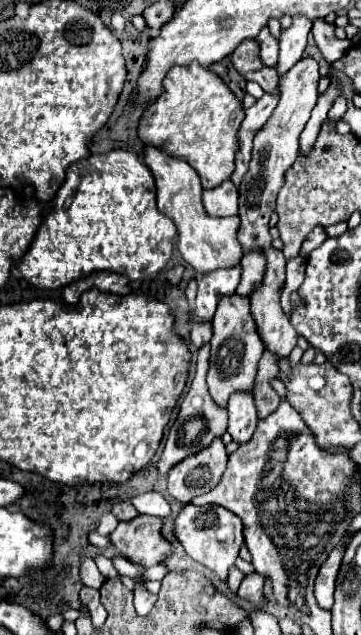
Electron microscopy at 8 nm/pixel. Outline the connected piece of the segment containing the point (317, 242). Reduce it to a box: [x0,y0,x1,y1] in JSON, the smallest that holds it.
[301,226,327,258]

